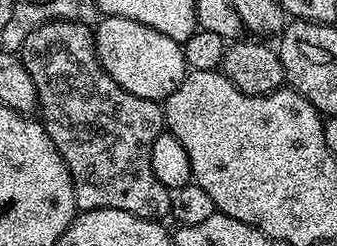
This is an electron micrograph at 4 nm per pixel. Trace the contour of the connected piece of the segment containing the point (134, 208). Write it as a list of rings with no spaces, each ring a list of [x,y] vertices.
[[[49,19],[38,29],[34,29],[34,33],[30,33],[30,37],[26,37],[26,41],[20,46],[18,54],[30,72],[30,77],[34,77],[34,87],[38,89],[38,101],[40,102],[38,113],[39,116],[42,115],[40,117],[44,128],[48,131],[50,141],[54,141],[58,153],[64,158],[68,171],[72,174],[77,208],[81,212],[118,209],[143,219],[163,220],[165,218],[163,215],[167,216],[172,210],[172,192],[168,190],[166,185],[162,185],[162,181],[158,181],[158,177],[154,177],[154,168],[150,166],[150,149],[154,149],[154,141],[158,141],[158,137],[166,130],[163,106],[155,99],[134,97],[134,93],[126,93],[126,89],[122,89],[122,85],[118,85],[118,81],[114,81],[114,77],[110,77],[110,73],[106,73],[106,69],[100,63],[100,58],[96,52],[96,37],[89,24],[75,23],[69,19]]]

